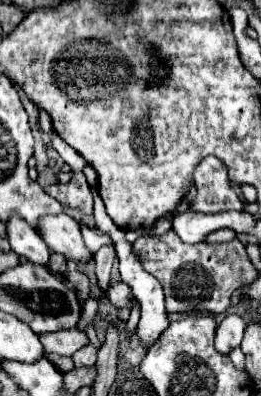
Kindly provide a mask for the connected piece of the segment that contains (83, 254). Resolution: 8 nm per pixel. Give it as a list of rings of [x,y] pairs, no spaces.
[[[66,213],[42,217],[38,225],[38,233],[46,241],[46,245],[54,249],[54,253],[62,253],[64,257],[76,263],[90,263],[94,257],[94,253],[82,241],[78,223]]]

